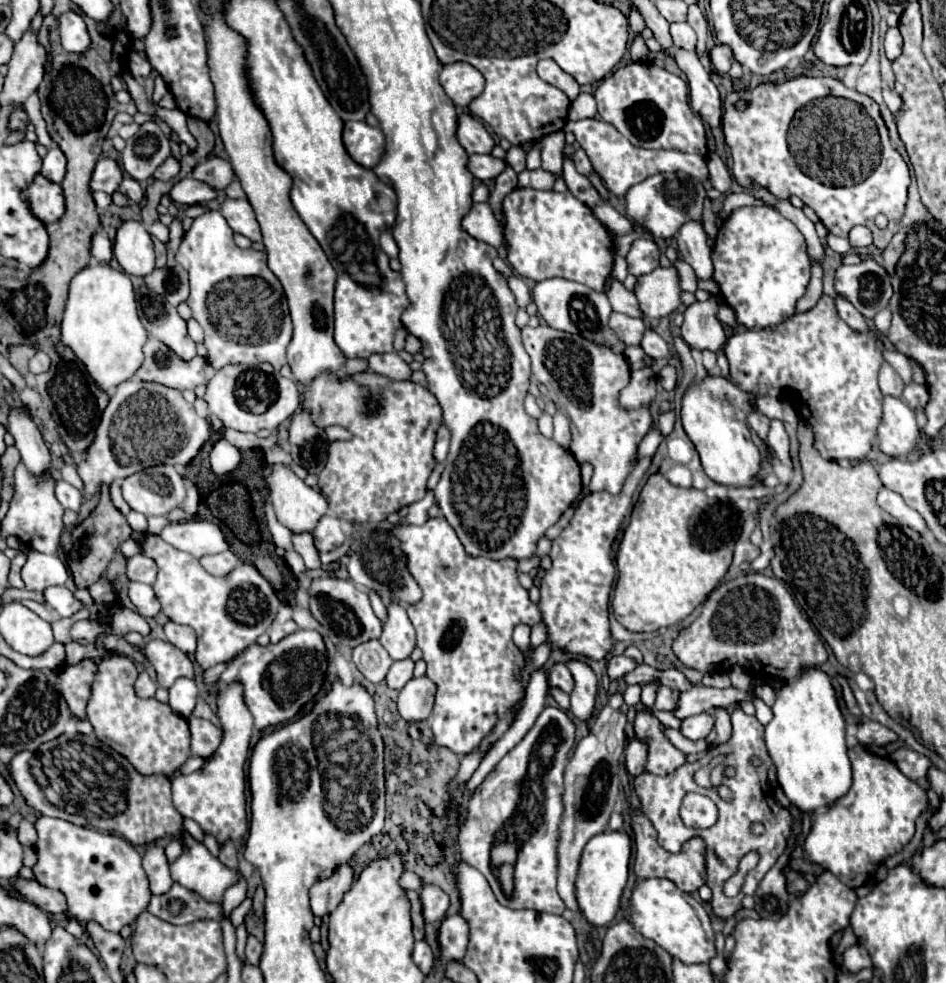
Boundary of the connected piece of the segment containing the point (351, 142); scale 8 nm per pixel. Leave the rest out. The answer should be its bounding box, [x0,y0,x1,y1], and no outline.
[343,122,385,168]

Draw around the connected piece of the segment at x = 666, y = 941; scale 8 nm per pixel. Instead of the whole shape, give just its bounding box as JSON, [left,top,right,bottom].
[629,878,715,964]

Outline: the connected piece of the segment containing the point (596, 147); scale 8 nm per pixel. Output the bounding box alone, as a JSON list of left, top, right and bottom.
[563,118,709,200]

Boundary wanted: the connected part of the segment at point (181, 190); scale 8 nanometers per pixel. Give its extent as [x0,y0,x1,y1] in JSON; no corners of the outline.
[169,178,217,206]

